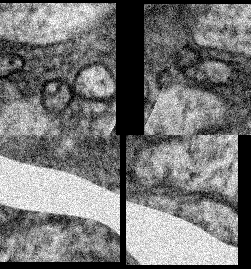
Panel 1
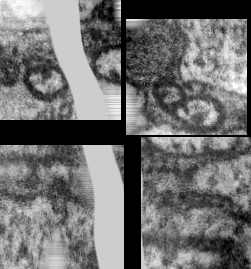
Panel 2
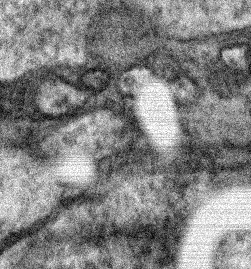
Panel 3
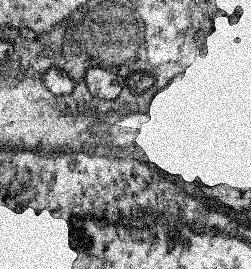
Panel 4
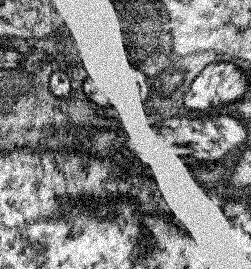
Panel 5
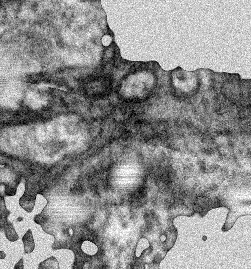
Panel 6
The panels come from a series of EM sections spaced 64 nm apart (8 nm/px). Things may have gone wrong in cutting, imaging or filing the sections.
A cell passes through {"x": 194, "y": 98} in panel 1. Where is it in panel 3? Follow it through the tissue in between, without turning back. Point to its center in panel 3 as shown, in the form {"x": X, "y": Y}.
{"x": 91, "y": 136}

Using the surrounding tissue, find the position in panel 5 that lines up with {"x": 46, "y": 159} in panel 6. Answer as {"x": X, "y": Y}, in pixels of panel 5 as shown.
{"x": 216, "y": 153}

